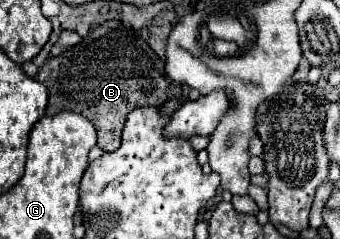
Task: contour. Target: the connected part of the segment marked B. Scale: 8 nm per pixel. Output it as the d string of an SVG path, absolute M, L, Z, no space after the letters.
M120 21L98 25L64 55L48 59L34 79L48 87L46 115L56 115L64 109L84 115L96 127L102 151L114 151L120 145L122 127L132 109L160 107L182 93L182 85L166 75L164 61L150 47L146 51L138 43L134 29L124 27Z

